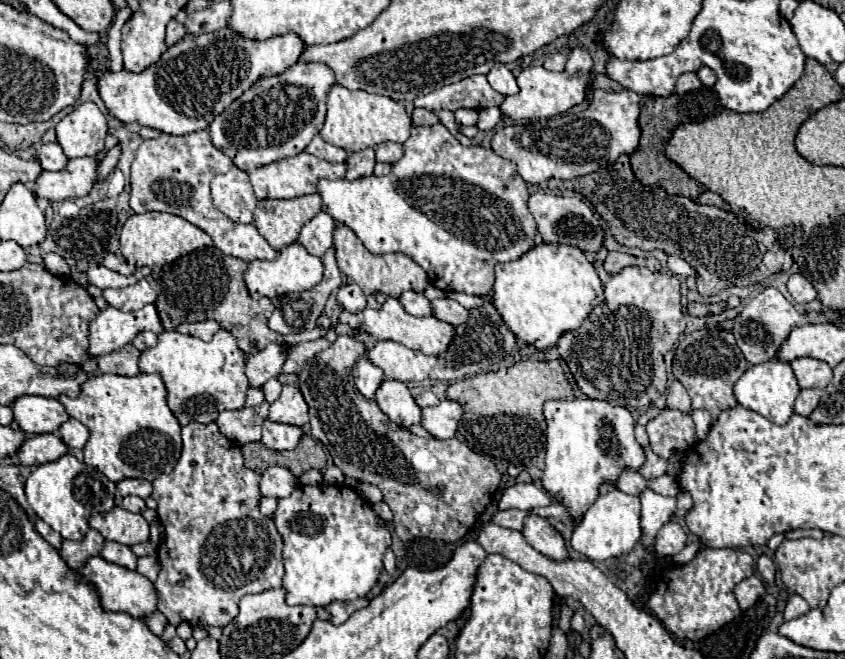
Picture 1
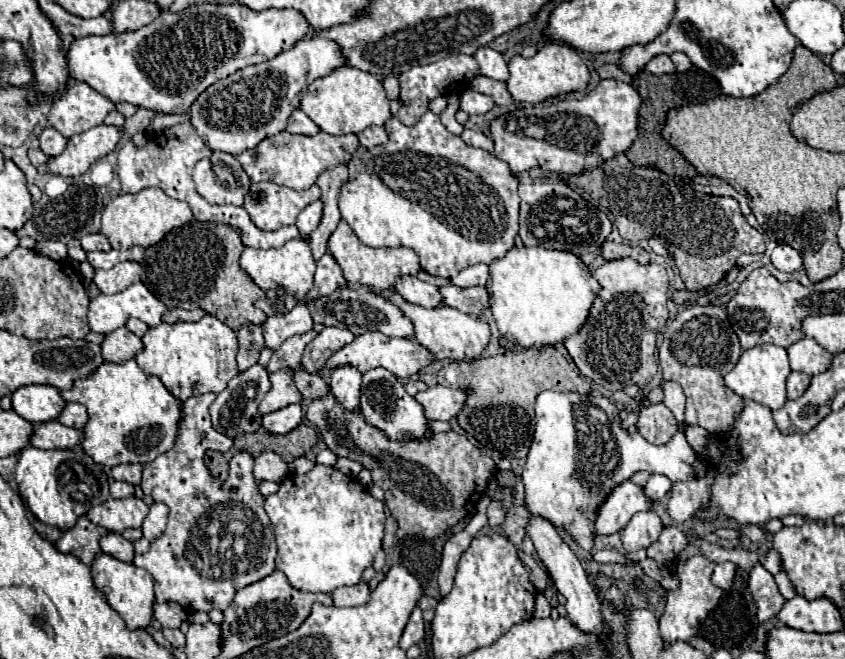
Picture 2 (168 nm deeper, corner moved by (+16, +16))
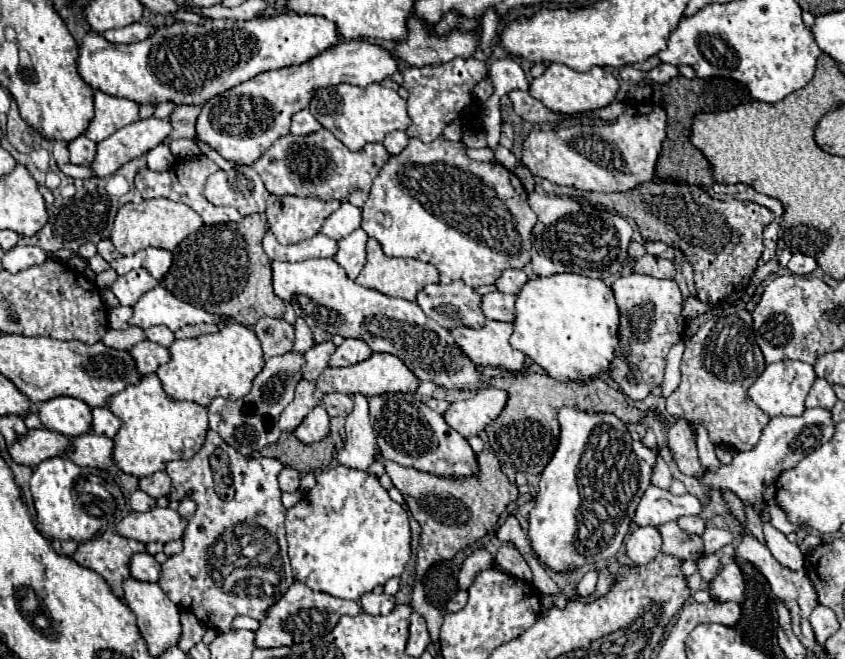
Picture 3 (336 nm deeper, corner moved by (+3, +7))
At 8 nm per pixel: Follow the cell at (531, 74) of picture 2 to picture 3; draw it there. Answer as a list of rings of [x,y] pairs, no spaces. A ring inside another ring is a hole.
[[[553,63],[547,67],[547,71],[541,77],[531,81],[529,91],[535,99],[543,101],[543,105],[551,111],[579,113],[579,111],[593,111],[593,109],[607,107],[619,93],[619,81],[615,79],[613,73],[609,73],[603,67],[593,67],[587,73],[579,73],[567,65]]]

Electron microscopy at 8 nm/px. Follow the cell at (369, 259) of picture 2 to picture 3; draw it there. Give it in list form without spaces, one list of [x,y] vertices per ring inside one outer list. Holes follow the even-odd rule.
[[[369,239],[367,241],[367,263],[361,269],[361,273],[357,275],[355,283],[369,287],[369,289],[377,289],[389,297],[401,297],[407,301],[415,301],[417,293],[429,285],[429,283],[439,283],[439,273],[433,265],[417,261],[417,259],[395,259],[395,257],[387,257],[381,249],[381,243],[377,239]]]

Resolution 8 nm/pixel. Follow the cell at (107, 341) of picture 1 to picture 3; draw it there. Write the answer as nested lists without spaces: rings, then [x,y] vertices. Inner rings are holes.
[[[157,285],[155,289],[147,291],[137,305],[133,307],[133,317],[131,325],[137,327],[153,327],[153,325],[165,325],[171,331],[177,331],[185,325],[195,325],[195,323],[213,323],[219,325],[227,321],[221,315],[215,313],[205,313],[205,309],[197,309],[169,293],[163,285]]]

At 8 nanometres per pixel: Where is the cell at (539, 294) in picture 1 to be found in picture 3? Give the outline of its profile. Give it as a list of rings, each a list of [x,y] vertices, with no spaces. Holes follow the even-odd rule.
[[[559,273],[551,277],[531,279],[521,293],[517,293],[515,303],[515,331],[509,343],[541,365],[553,379],[561,383],[571,381],[593,381],[599,375],[607,375],[611,361],[615,357],[615,347],[619,345],[619,309],[613,291],[601,279],[589,279],[573,273]]]

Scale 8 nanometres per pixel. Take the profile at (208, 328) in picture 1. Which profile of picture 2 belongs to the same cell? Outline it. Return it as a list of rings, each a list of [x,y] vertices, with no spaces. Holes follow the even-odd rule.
[[[172,308],[168,310],[162,320],[168,322],[168,324],[174,324],[174,322],[198,322],[206,312],[202,308],[194,308],[194,310],[182,310],[182,308]]]

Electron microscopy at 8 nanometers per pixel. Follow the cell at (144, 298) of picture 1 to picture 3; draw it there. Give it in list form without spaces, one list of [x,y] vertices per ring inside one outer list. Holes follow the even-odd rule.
[[[135,269],[127,275],[121,275],[113,285],[111,291],[121,301],[121,305],[135,305],[143,293],[157,287],[159,281],[149,275],[147,269]]]

